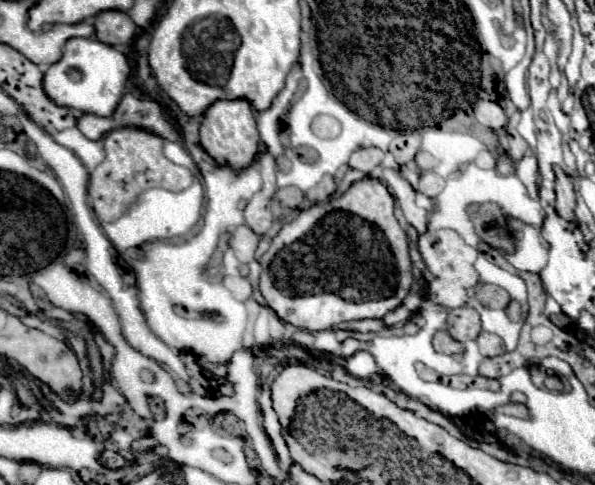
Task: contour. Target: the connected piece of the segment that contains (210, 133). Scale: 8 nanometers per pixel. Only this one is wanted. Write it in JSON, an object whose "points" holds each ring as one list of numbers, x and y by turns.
{"points":[[217,100,205,110,205,120,201,122,201,146,219,164,231,164,235,168,245,168,253,162,259,152,259,130,255,124,255,112,249,100]]}

